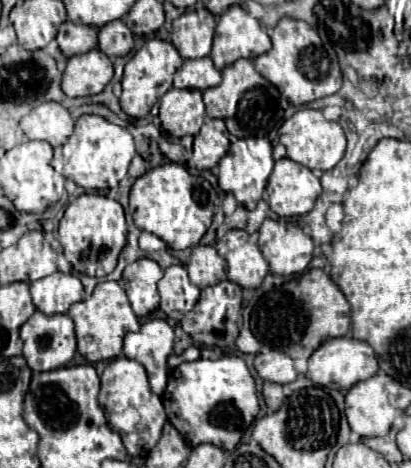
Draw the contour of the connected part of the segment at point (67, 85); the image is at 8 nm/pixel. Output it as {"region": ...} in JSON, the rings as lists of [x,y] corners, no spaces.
{"region":[[[97,48],[67,60],[63,72],[63,92],[67,96],[93,96],[99,94],[113,78],[111,60]]]}

